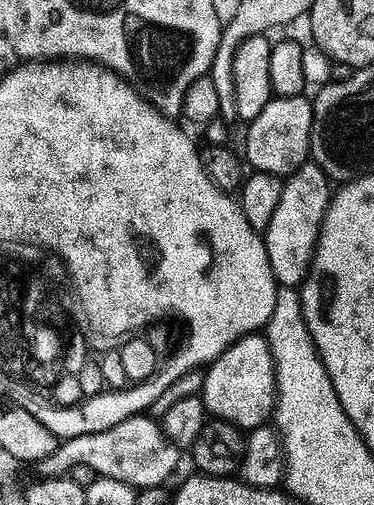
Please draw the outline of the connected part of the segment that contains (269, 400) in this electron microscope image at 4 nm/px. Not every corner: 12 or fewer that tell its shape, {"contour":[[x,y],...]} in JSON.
{"contour":[[255,332],[205,367],[207,415],[249,432],[278,400],[272,352]]}

